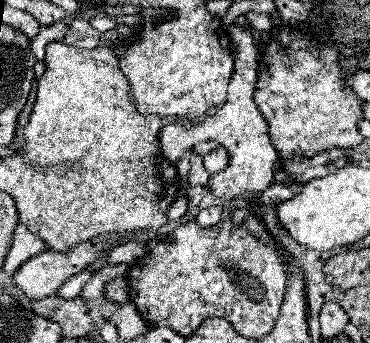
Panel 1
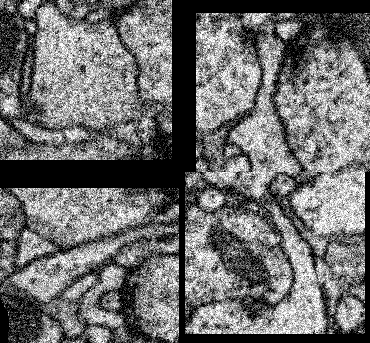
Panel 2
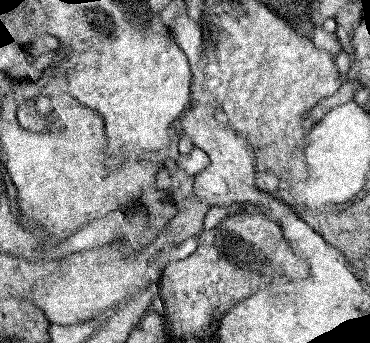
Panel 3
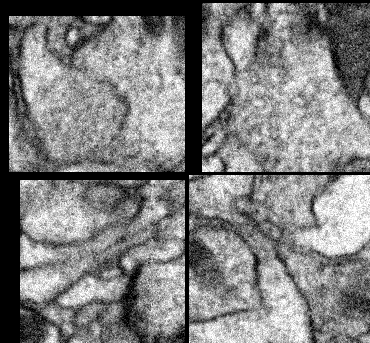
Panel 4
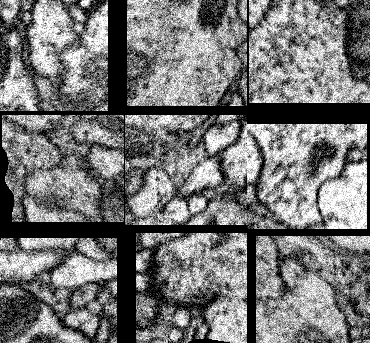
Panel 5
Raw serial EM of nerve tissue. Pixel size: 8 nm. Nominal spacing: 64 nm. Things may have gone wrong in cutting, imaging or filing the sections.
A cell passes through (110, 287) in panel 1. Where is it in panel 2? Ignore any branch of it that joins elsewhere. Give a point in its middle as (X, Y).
(113, 301)

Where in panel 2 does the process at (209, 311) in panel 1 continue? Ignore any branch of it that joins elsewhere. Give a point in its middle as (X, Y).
(227, 254)

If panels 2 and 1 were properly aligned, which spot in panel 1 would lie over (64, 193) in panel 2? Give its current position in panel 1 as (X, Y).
(55, 190)

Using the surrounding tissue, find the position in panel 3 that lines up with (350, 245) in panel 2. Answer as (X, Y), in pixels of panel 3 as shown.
(347, 212)

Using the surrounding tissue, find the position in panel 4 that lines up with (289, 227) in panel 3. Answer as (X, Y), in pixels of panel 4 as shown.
(265, 262)

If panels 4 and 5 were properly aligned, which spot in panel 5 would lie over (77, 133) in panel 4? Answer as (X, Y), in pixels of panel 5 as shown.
(79, 94)

